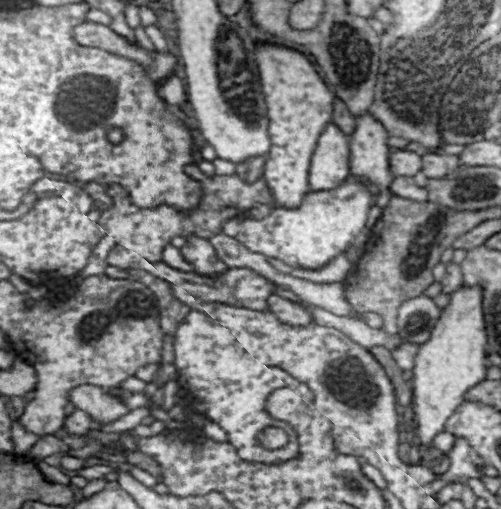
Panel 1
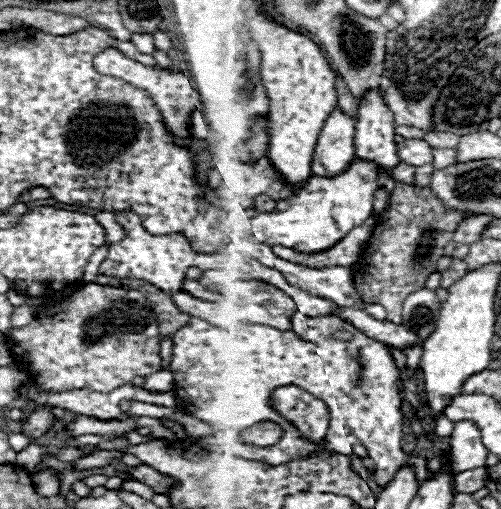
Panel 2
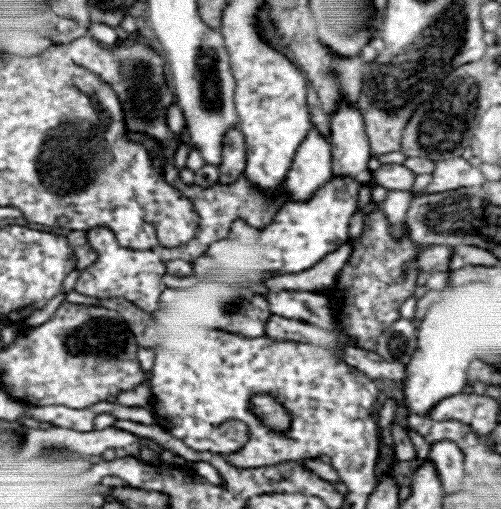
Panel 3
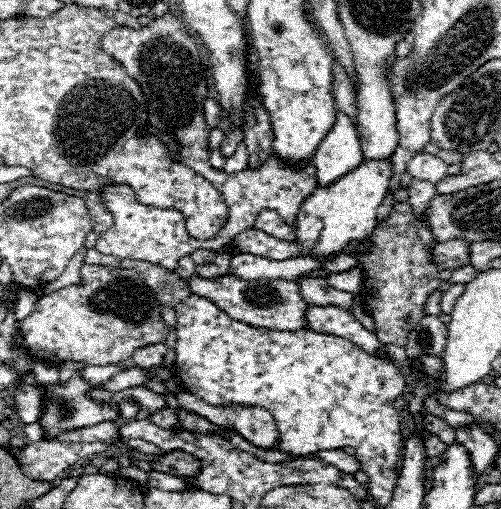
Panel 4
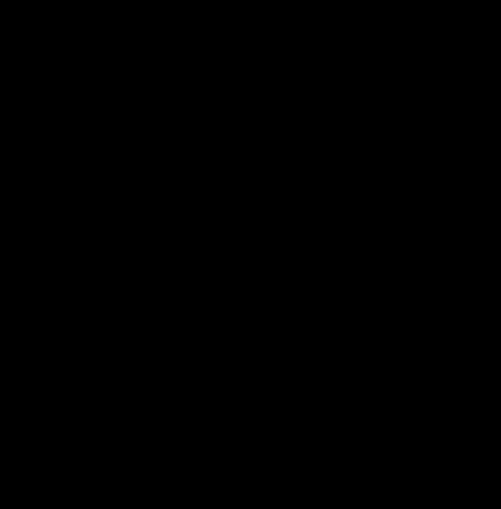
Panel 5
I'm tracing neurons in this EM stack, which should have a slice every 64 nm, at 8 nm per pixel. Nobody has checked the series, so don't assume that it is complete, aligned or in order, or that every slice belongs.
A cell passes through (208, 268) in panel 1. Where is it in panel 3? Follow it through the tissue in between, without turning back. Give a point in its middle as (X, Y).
(179, 269)

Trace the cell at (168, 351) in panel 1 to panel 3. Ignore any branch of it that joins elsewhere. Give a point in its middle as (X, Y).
(147, 356)

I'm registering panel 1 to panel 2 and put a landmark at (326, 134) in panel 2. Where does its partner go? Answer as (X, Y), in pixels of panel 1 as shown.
(321, 143)

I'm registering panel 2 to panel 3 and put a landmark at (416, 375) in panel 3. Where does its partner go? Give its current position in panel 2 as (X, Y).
(438, 348)

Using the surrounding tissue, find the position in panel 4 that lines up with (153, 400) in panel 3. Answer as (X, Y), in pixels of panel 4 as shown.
(172, 362)

